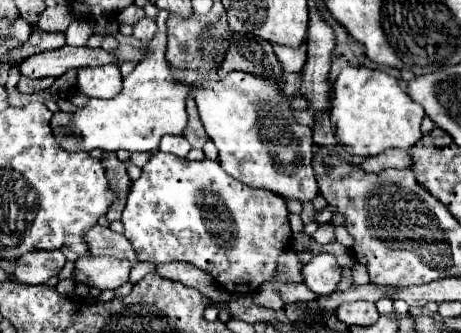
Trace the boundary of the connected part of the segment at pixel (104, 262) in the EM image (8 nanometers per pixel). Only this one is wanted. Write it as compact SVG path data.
M81 256L75 260L73 280L97 290L115 290L129 280L129 262L111 256Z

